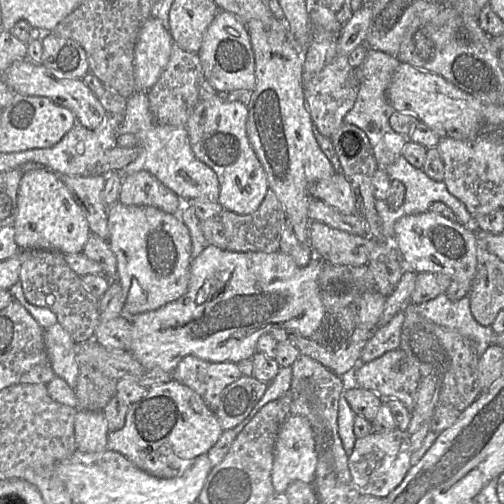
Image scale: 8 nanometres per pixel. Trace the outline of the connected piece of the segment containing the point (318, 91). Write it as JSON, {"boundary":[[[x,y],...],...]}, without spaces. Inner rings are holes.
{"boundary":[[[337,54],[331,63],[306,83],[306,105],[314,125],[323,136],[330,138],[344,123],[345,115],[356,101],[359,85],[357,69],[350,65],[346,54]]]}

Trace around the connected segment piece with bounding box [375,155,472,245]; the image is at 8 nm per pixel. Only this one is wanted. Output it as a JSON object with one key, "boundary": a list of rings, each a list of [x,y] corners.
{"boundary":[[[401,155],[392,164],[382,168],[387,173],[390,180],[398,180],[405,186],[404,202],[397,209],[391,209],[385,201],[375,201],[375,207],[377,213],[381,219],[384,235],[394,245],[394,225],[397,220],[404,216],[420,214],[428,211],[430,205],[434,202],[442,202],[448,206],[456,215],[459,223],[463,225],[472,224],[472,216],[465,207],[465,205],[457,199],[455,196],[449,193],[445,183],[443,181],[436,182],[429,178],[422,169],[415,168],[407,162],[407,160]]]}

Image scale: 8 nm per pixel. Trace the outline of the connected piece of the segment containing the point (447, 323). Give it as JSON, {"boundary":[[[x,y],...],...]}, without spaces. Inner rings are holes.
{"boundary":[[[442,293],[432,300],[415,305],[415,310],[433,323],[465,337],[479,357],[492,345],[495,333],[490,326],[482,326],[474,319],[469,296],[452,301]]]}

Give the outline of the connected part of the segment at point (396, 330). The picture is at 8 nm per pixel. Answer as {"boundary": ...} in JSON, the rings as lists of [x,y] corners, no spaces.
{"boundary":[[[399,312],[386,325],[377,327],[362,351],[360,363],[369,363],[386,352],[399,348],[404,320],[404,313]]]}

